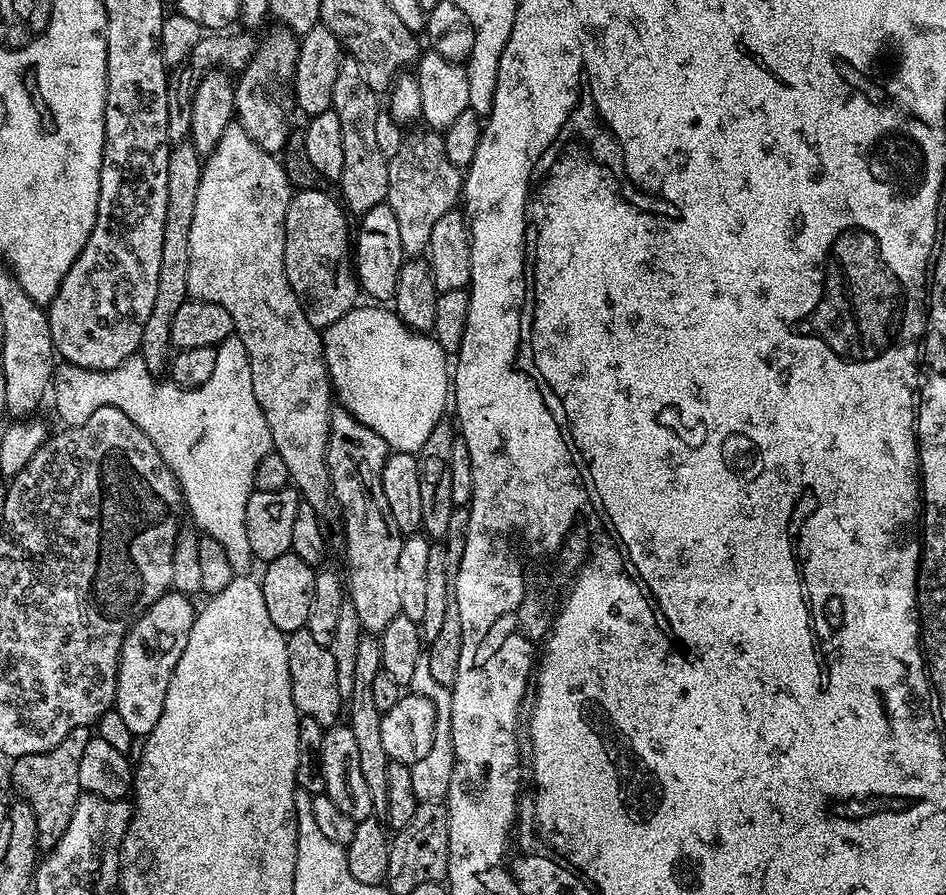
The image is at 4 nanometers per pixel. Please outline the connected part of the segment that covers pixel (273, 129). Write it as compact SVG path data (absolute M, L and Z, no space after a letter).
M283 26L273 27L273 32L265 40L259 41L255 56L239 73L235 81L236 116L238 122L262 146L262 150L273 154L283 153L290 125L288 125L288 104L290 108L290 85L296 69L296 59L300 49L297 33L289 32Z

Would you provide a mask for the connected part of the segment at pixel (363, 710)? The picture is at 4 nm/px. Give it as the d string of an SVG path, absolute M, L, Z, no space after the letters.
M361 635L358 642L358 658L355 659L354 690L350 703L346 708L346 723L350 730L354 730L354 739L358 745L358 759L366 787L370 790L370 802L372 803L372 815L383 818L386 814L386 770L388 769L388 755L382 746L382 713L378 706L374 706L374 678L381 671L380 659L382 650L380 641L375 635Z

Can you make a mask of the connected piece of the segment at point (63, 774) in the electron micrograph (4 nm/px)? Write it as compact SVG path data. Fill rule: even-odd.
M75 728L70 730L70 734L66 734L66 738L62 738L62 742L58 742L58 746L42 754L17 756L11 761L12 780L20 791L19 795L34 810L41 849L58 846L58 842L62 842L62 834L66 834L66 826L70 826L70 818L74 818L76 804L82 795L78 782L78 766L82 762L82 753L86 750L89 738L88 728Z

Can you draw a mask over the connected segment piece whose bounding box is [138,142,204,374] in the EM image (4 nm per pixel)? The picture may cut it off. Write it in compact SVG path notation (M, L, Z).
M176 142L171 145L166 166L166 222L162 230L162 266L158 266L158 294L154 298L154 310L150 310L146 330L142 330L142 342L138 353L154 374L160 374L163 368L165 371L169 367L174 355L170 326L174 322L174 314L178 314L178 306L182 306L182 302L189 299L186 281L190 275L190 225L194 223L194 206L198 199L198 186L203 169L204 160L198 154L198 150L194 150L191 142Z

